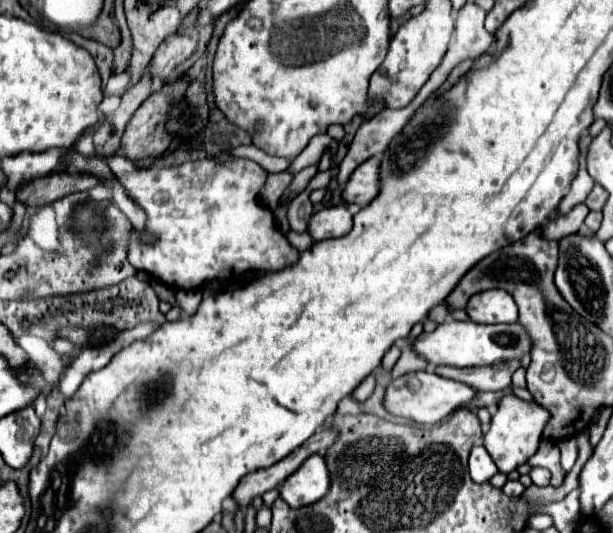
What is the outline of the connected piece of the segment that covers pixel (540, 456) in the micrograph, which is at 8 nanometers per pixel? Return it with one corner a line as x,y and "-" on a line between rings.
542,439
536,455
528,459
528,465
530,465
530,467
546,467
546,469
552,473
550,485
554,485
554,487
560,487
560,485
562,485
562,481
564,481
564,471
562,471
562,467
560,467
560,451
558,451
556,441
546,441
546,439

